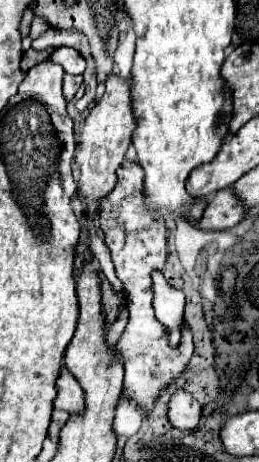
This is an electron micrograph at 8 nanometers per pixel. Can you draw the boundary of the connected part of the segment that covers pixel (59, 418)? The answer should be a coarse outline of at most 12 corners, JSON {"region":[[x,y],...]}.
{"region":[[53,409],[49,437],[59,441],[61,425],[67,421],[67,413]]}

